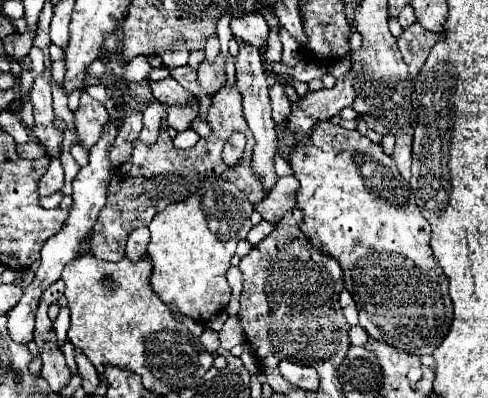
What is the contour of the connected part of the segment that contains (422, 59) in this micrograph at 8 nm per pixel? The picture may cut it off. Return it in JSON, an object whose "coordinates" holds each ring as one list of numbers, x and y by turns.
{"coordinates":[[412,23,398,37,398,49,400,49,406,65,410,67,410,75,412,77,418,75,418,71,426,63,426,57,428,57,430,49,436,45,438,39,440,39,438,33,430,33,418,23]]}

